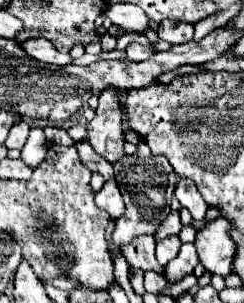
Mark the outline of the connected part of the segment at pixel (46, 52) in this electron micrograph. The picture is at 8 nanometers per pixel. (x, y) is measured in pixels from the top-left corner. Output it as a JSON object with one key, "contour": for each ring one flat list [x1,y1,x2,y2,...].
{"contour":[[30,39,26,43,22,43,22,49,28,55,34,55,34,59,42,61,42,63,50,63,50,65,70,65,72,57,68,53,60,53,50,41,46,39]]}

